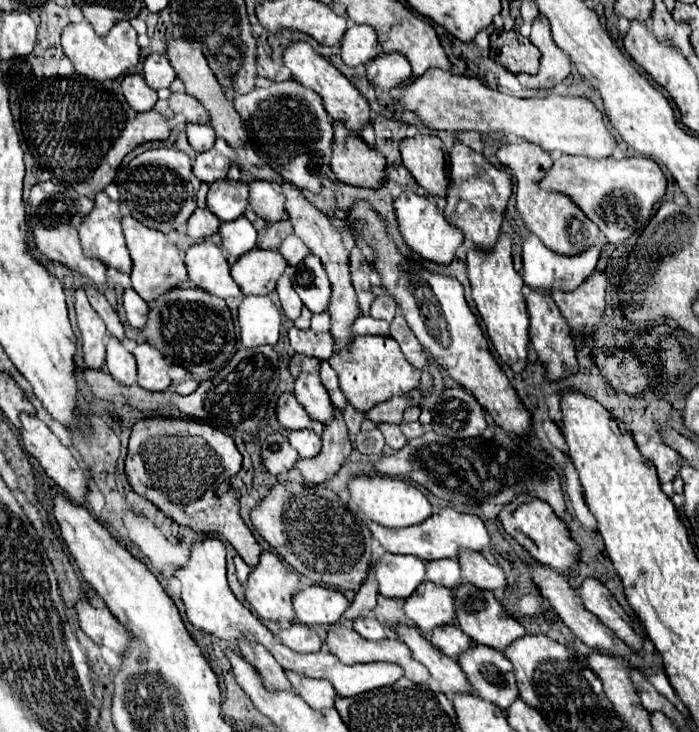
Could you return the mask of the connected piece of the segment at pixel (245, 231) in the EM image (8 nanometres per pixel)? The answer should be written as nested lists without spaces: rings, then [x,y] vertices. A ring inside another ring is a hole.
[[[241,216],[233,222],[223,222],[219,228],[219,234],[223,238],[223,248],[233,258],[243,256],[257,246],[257,232],[245,216]]]

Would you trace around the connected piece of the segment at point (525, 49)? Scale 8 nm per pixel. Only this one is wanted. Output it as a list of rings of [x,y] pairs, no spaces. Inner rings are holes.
[[[493,30],[491,56],[513,74],[535,74],[539,68],[539,50],[517,30]]]

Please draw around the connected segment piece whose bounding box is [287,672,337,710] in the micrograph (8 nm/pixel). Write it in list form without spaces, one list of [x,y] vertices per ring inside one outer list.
[[[287,672],[295,692],[313,708],[313,710],[325,710],[333,708],[335,704],[335,688],[329,684],[329,680],[315,680],[297,676],[295,672]]]

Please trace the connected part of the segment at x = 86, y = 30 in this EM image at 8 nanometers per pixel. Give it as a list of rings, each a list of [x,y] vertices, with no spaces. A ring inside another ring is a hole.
[[[83,20],[77,24],[69,24],[63,34],[61,34],[61,46],[65,56],[73,62],[77,74],[89,78],[89,80],[115,80],[119,76],[123,76],[127,70],[135,68],[139,64],[139,44],[137,44],[137,32],[133,30],[133,26],[125,20],[117,22],[107,36],[97,36],[93,26]]]

